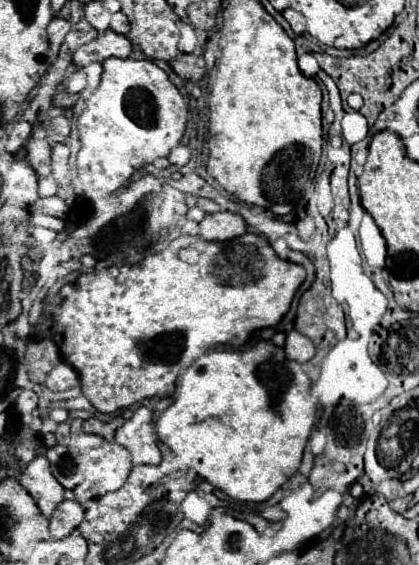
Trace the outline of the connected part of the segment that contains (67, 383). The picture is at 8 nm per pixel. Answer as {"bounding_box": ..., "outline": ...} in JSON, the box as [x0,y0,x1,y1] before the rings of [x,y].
{"bounding_box":[44,363,80,391],"outline":[[[58,363],[52,371],[50,371],[50,375],[48,375],[48,379],[46,379],[46,383],[44,383],[48,389],[52,389],[52,391],[66,391],[66,389],[70,389],[70,387],[79,386],[80,381],[78,379],[78,375],[76,375],[76,371],[68,365],[68,363]]]}

